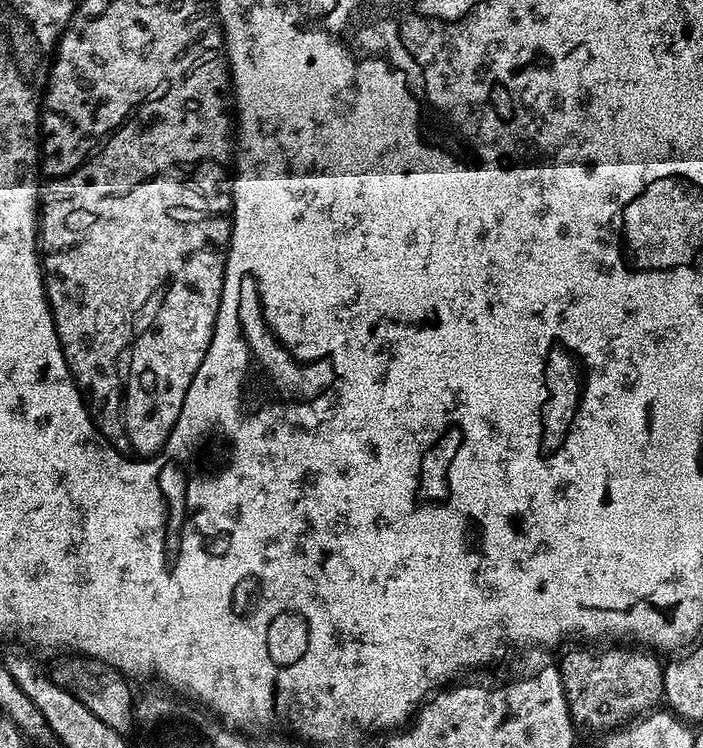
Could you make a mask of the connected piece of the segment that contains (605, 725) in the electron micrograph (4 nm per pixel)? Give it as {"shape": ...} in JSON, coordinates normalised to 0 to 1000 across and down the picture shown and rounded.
{"shape":[[[899,865],[905,866],[865,866],[849,877],[814,866],[794,884],[815,969],[832,968],[836,973],[853,973],[848,976],[871,976],[909,959],[940,937],[945,928],[942,882],[926,877],[933,874],[915,865]]]}

